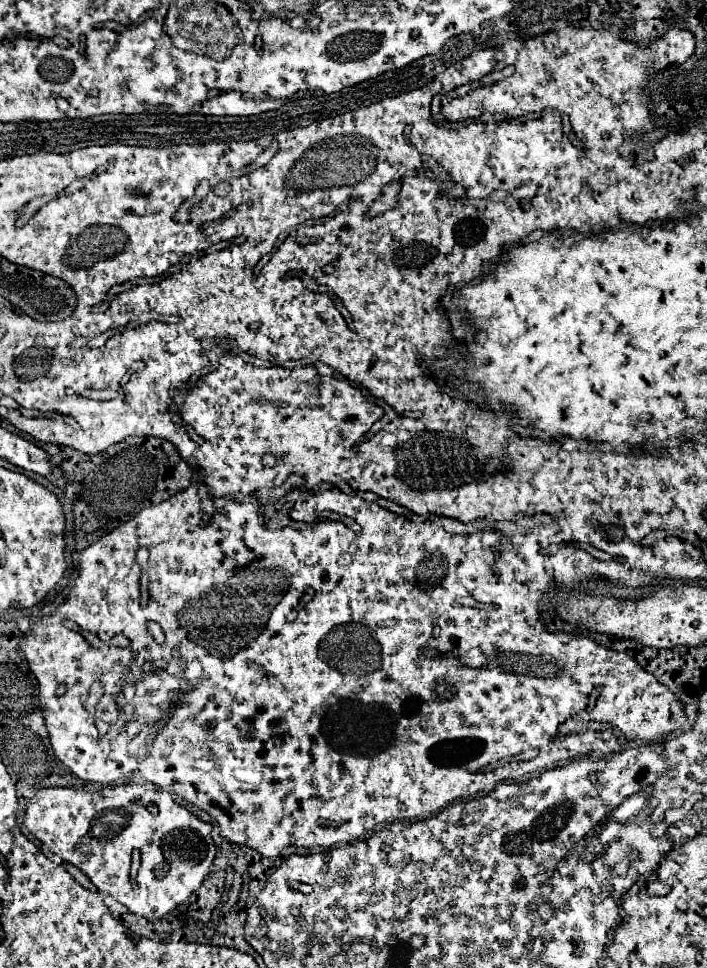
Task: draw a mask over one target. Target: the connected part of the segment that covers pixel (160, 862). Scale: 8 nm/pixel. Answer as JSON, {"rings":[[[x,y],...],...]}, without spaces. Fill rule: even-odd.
{"rings":[[[154,784],[108,786],[102,792],[44,788],[30,802],[24,826],[52,854],[80,868],[98,890],[114,896],[132,914],[148,920],[164,918],[202,884],[216,854],[214,842],[223,841],[219,826],[213,826],[212,831],[208,824],[214,822],[209,814],[178,797],[172,789],[170,793],[172,796]],[[132,850],[140,852],[136,876],[130,874]]]}

